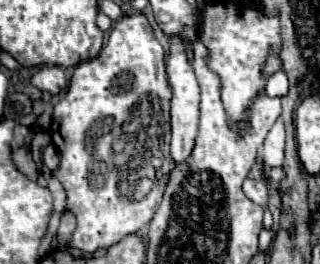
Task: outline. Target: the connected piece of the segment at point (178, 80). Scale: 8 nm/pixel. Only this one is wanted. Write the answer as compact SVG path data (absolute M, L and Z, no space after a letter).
M170 36L170 50L166 60L166 76L168 84L172 88L172 100L170 100L170 126L172 126L172 158L174 162L182 162L190 156L194 148L194 138L198 130L198 118L200 118L200 86L194 76L194 70L188 60L188 52L184 46L184 40L180 36Z

